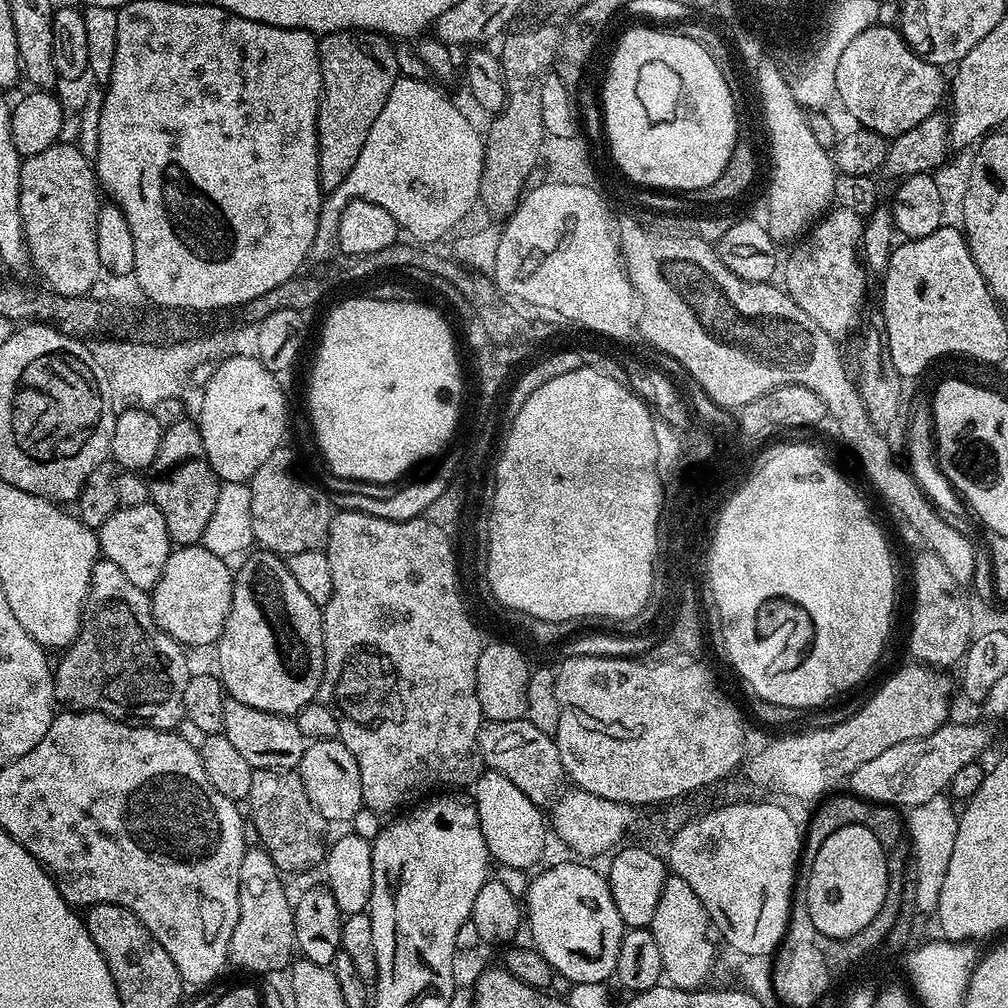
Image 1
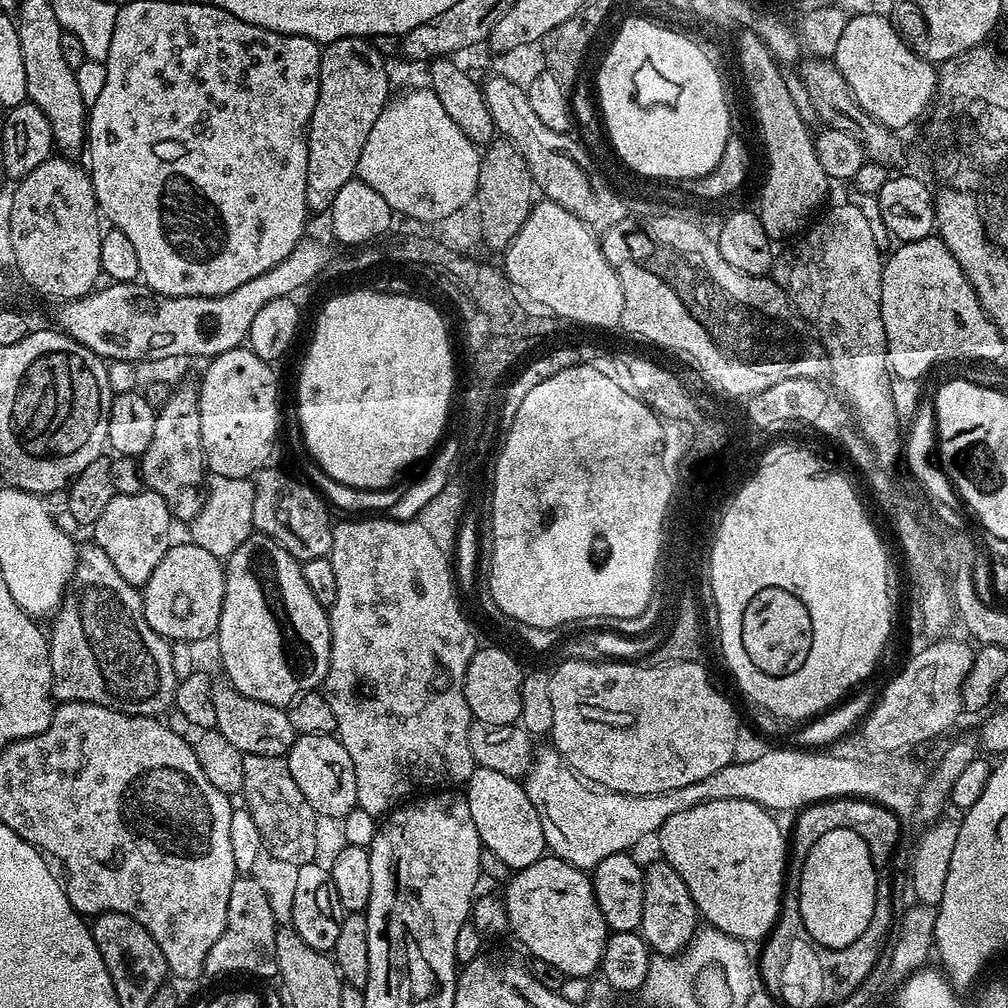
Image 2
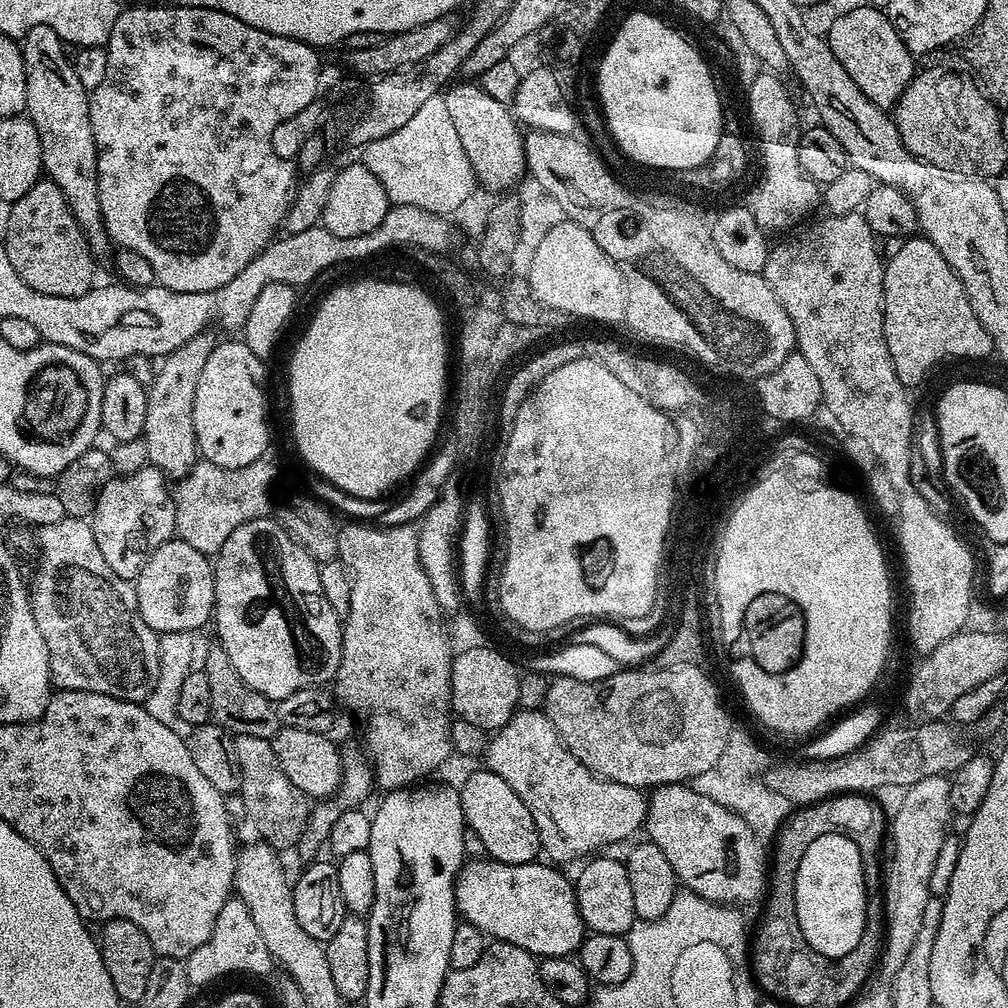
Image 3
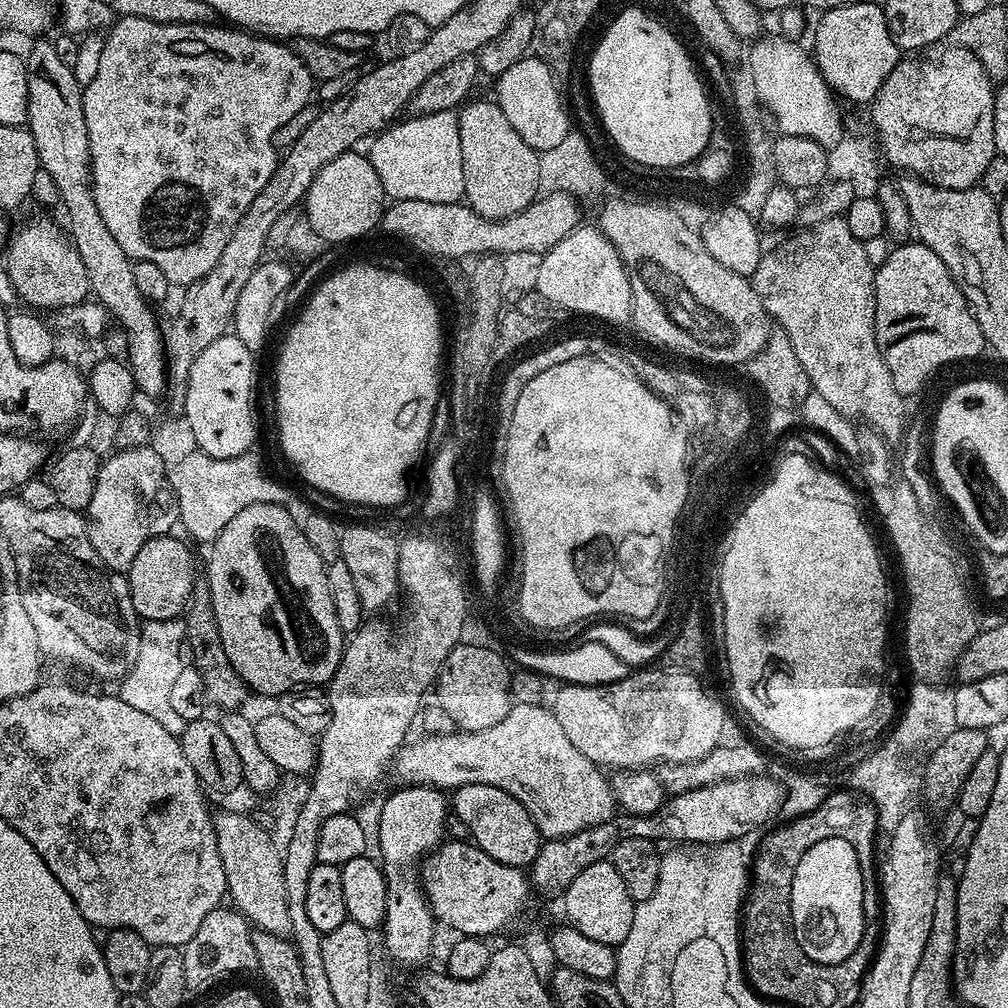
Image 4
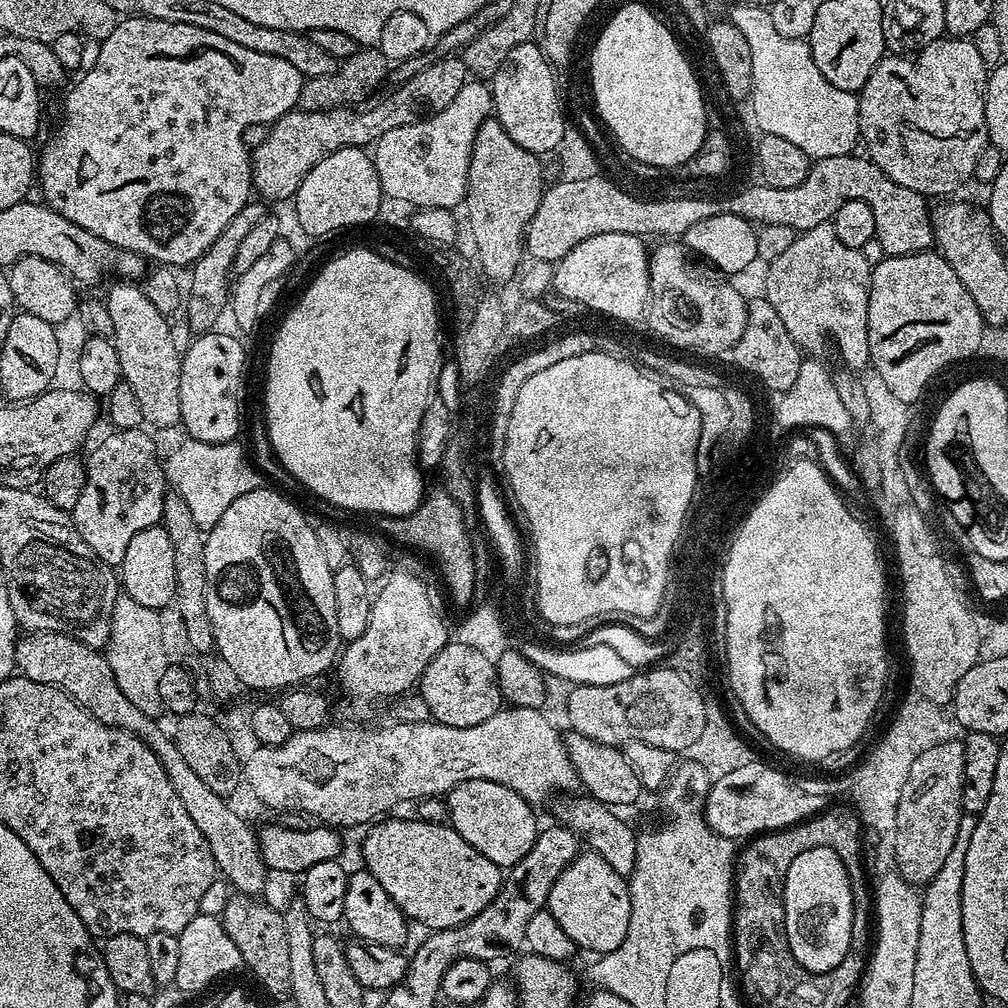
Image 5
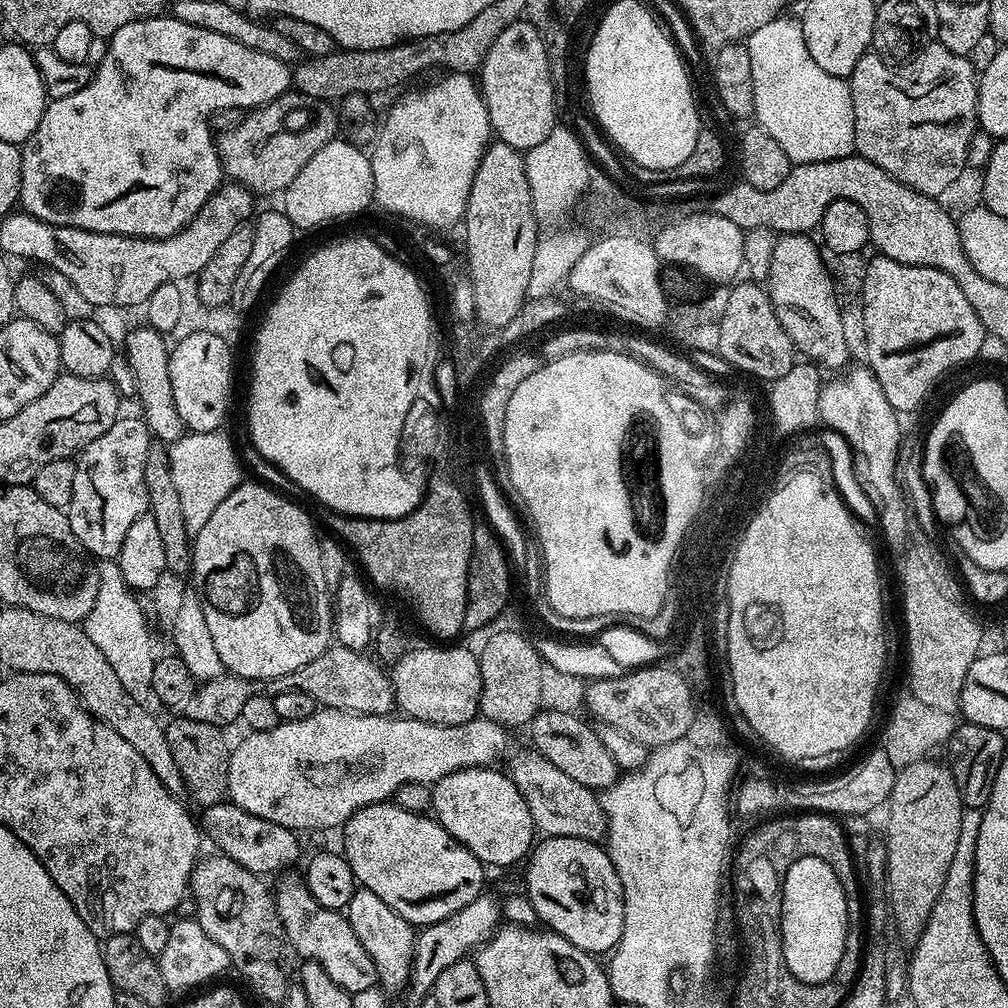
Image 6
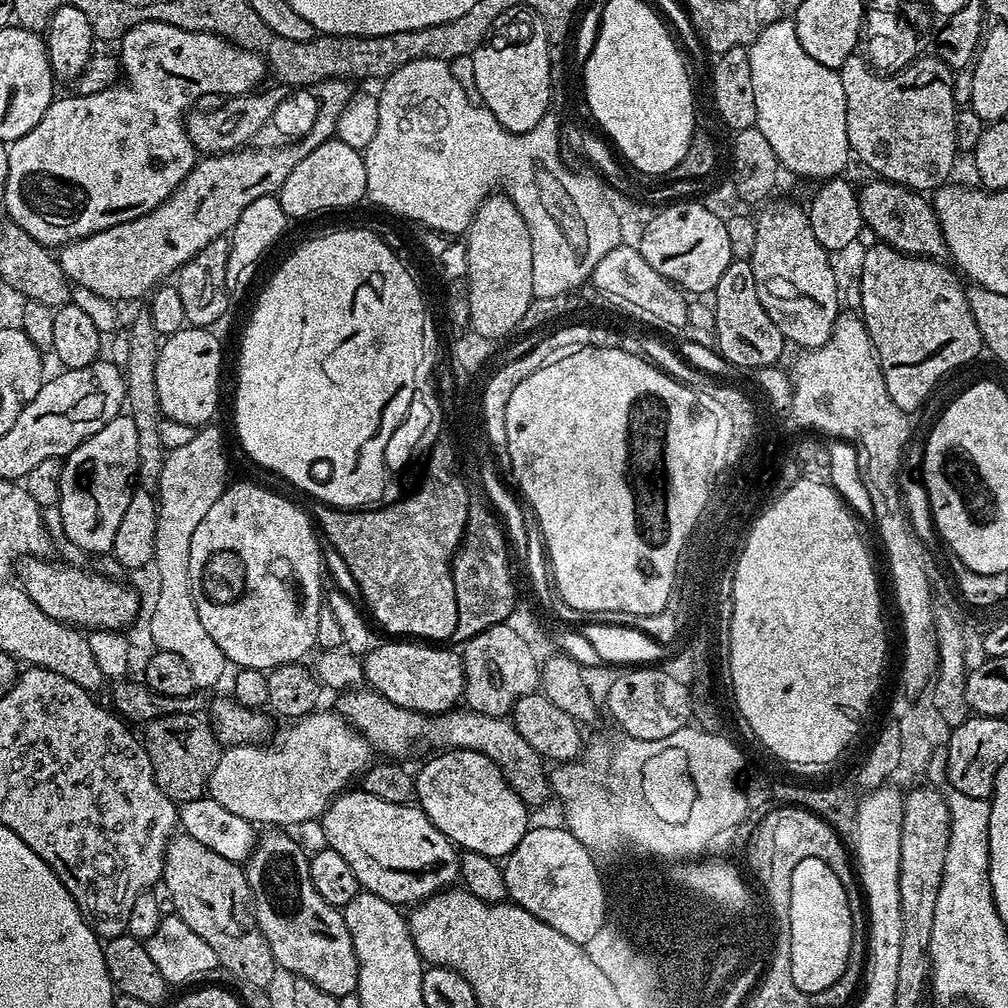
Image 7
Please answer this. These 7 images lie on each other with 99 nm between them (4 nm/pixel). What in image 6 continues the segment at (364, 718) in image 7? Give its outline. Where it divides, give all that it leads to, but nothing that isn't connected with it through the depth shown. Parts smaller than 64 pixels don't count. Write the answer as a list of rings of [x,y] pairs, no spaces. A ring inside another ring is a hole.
[[[529,750],[518,753],[512,760],[510,775],[526,806],[530,806],[530,818],[536,824],[537,833],[545,837],[582,838],[597,842],[605,839],[608,820],[597,793],[570,778],[565,771],[558,770],[557,766],[539,752]]]

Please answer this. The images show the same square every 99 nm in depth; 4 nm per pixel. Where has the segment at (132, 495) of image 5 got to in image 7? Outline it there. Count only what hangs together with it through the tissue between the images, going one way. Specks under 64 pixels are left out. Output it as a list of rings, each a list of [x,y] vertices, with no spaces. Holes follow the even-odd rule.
[[[128,414],[118,415],[110,422],[106,422],[106,426],[102,426],[102,430],[98,430],[93,436],[86,438],[86,442],[77,446],[69,456],[63,457],[62,490],[58,505],[62,526],[68,540],[81,547],[86,554],[92,554],[92,552],[111,553],[114,534],[118,534],[122,514],[126,514],[126,506],[130,506],[138,462],[137,427],[134,426],[134,422]]]

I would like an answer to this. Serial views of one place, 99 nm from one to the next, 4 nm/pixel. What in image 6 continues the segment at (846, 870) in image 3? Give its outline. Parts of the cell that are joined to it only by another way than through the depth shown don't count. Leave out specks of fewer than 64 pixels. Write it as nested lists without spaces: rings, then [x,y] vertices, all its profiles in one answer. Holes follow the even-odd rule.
[[[817,856],[798,858],[798,862],[794,862],[790,870],[786,870],[782,886],[780,916],[782,955],[790,973],[804,983],[822,984],[833,979],[840,971],[840,963],[846,950],[847,918],[848,894],[828,861]]]

